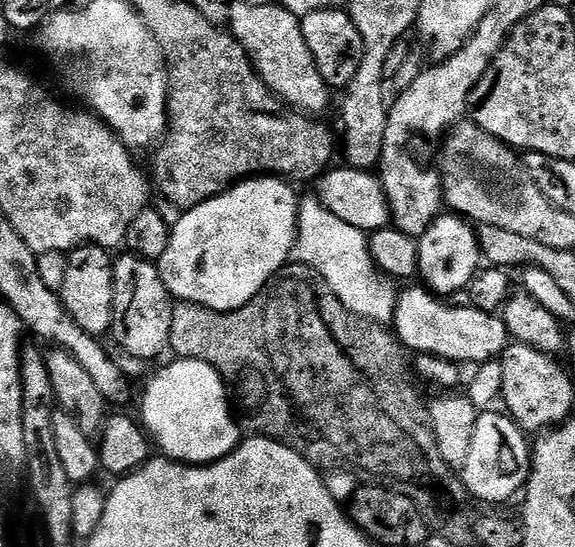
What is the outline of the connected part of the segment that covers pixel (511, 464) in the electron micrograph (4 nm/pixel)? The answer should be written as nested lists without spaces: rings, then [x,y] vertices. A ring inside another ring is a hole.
[[[484,412],[476,419],[474,440],[470,440],[470,460],[466,460],[462,481],[473,499],[504,502],[525,489],[532,468],[530,442],[524,439],[521,427],[507,413]]]

